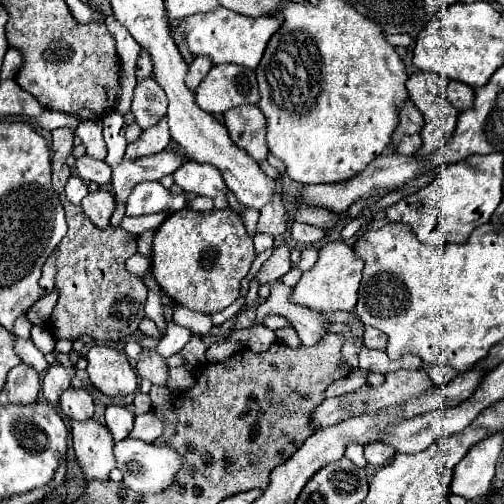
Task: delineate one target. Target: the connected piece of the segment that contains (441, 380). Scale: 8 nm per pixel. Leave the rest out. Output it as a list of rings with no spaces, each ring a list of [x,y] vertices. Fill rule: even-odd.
[[[429,366],[425,368],[425,372],[431,376],[435,386],[445,386],[447,382],[451,382],[457,376],[457,370],[453,370],[451,366]]]

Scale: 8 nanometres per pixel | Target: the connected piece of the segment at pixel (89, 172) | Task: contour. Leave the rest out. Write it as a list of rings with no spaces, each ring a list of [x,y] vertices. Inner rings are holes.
[[[83,156],[75,160],[75,172],[81,180],[97,182],[99,186],[109,186],[111,182],[111,166],[101,160],[93,160],[91,156]]]

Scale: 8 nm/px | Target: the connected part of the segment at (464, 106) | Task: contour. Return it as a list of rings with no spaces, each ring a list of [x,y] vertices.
[[[449,80],[447,84],[447,96],[451,100],[451,104],[457,108],[457,110],[469,110],[473,106],[473,100],[475,100],[475,94],[473,94],[473,88],[463,84],[463,82],[455,82],[455,80]]]

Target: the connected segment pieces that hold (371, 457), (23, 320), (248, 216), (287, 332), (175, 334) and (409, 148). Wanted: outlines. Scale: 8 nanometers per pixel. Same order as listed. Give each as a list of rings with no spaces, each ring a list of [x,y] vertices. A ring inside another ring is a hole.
[[[371,442],[371,444],[365,446],[365,458],[367,458],[367,462],[371,466],[377,466],[377,468],[389,464],[391,458],[393,458],[393,454],[395,454],[395,448],[387,446],[383,442]]]
[[[21,315],[14,323],[14,334],[18,337],[28,339],[33,324],[29,322],[26,315]]]
[[[245,208],[243,212],[241,212],[241,216],[243,216],[243,224],[245,224],[245,228],[247,228],[247,232],[251,234],[251,236],[255,236],[255,224],[257,224],[257,218],[259,218],[259,210],[255,210],[255,208]]]
[[[287,326],[287,328],[281,328],[275,332],[277,334],[277,340],[287,344],[289,348],[299,348],[301,346],[301,340],[299,340],[299,334],[295,332],[293,326]]]
[[[167,322],[167,330],[165,330],[165,336],[159,340],[157,344],[157,352],[163,356],[163,358],[169,358],[173,354],[177,354],[191,338],[191,332],[187,328],[181,328],[177,326],[175,322]]]
[[[417,134],[417,136],[407,136],[407,138],[403,138],[401,144],[397,146],[397,152],[409,156],[409,154],[415,154],[415,152],[421,148],[421,144],[423,144],[423,142],[421,142],[421,136],[419,136],[419,134]]]

